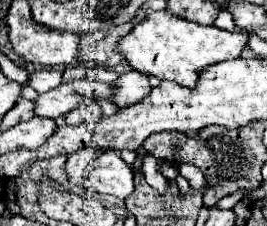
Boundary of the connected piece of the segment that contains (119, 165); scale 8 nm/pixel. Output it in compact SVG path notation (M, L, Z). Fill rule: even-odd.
M106 150L98 156L86 174L84 186L98 194L112 194L124 200L130 192L134 192L134 174L132 168L116 152Z

